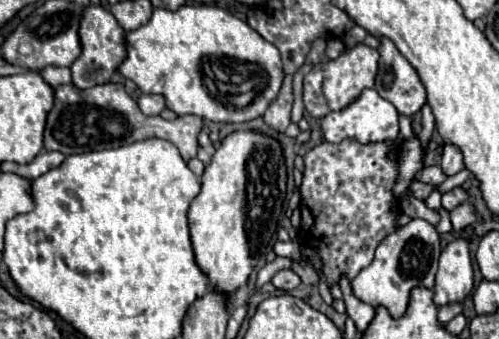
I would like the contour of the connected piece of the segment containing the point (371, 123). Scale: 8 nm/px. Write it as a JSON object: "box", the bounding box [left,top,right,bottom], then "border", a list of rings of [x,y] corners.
{"box":[322,89,398,143],"border":[[[364,89],[348,107],[332,111],[322,119],[322,135],[328,143],[340,143],[342,139],[356,139],[358,143],[376,143],[398,137],[398,111],[382,99],[374,89]]]}

